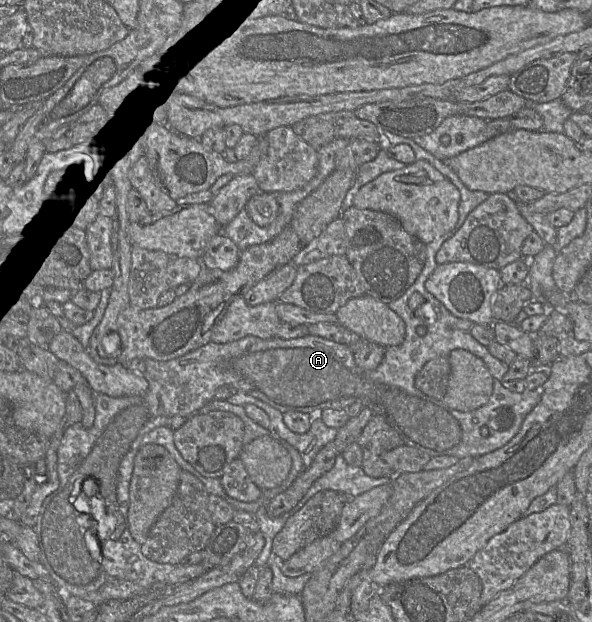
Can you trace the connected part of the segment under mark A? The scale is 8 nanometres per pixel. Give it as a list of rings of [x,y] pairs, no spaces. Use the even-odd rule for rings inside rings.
[[[380,130],[379,144],[381,149],[375,159],[356,170],[355,182],[346,193],[342,212],[354,205],[354,196],[363,185],[382,173],[406,166],[389,157],[386,152],[387,147],[399,144],[409,145],[416,161],[429,162],[460,192],[459,216],[455,228],[426,244],[427,257],[420,275],[401,297],[388,304],[406,325],[404,341],[400,345],[386,347],[382,362],[371,371],[356,365],[349,345],[316,335],[308,334],[293,339],[262,339],[249,335],[229,343],[210,341],[171,360],[144,358],[146,368],[143,374],[149,387],[142,395],[111,397],[94,393],[94,423],[92,427],[85,428],[77,422],[65,430],[57,451],[59,487],[44,499],[32,527],[40,549],[38,562],[47,569],[50,580],[64,595],[73,595],[99,605],[109,600],[129,599],[142,594],[155,583],[165,582],[176,565],[148,559],[129,529],[129,486],[134,458],[148,432],[157,427],[169,426],[174,416],[196,413],[214,400],[216,391],[223,385],[233,384],[237,390],[248,393],[282,413],[312,413],[325,408],[341,410],[361,402],[374,414],[385,418],[398,433],[403,445],[417,448],[431,457],[449,455],[459,459],[476,458],[506,445],[518,433],[526,415],[540,402],[540,389],[525,390],[522,393],[506,389],[502,380],[509,365],[492,356],[488,347],[479,343],[469,331],[455,328],[458,317],[450,313],[425,288],[426,280],[438,265],[435,256],[444,241],[462,226],[469,213],[483,203],[489,194],[468,189],[447,164],[410,138]],[[416,292],[425,301],[416,311],[412,311],[408,301]],[[421,325],[427,328],[423,336],[417,333]],[[455,349],[467,350],[481,358],[494,378],[493,391],[487,403],[471,412],[449,408],[442,400],[422,393],[414,383],[417,373],[429,360],[448,356]],[[508,411],[512,413],[512,419],[503,429],[503,415]],[[483,427],[488,428],[488,437],[481,434]],[[84,487],[89,489],[89,493],[84,492]]]

